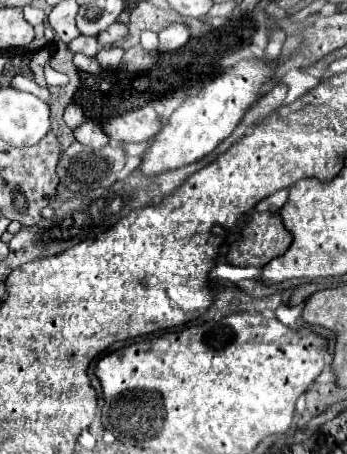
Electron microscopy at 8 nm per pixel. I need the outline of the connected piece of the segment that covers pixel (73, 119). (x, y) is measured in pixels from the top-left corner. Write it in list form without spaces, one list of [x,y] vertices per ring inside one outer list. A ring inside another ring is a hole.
[[[69,102],[67,108],[65,108],[65,122],[67,126],[73,130],[75,126],[79,126],[79,122],[83,122],[85,116],[83,116],[83,110],[77,102]]]

